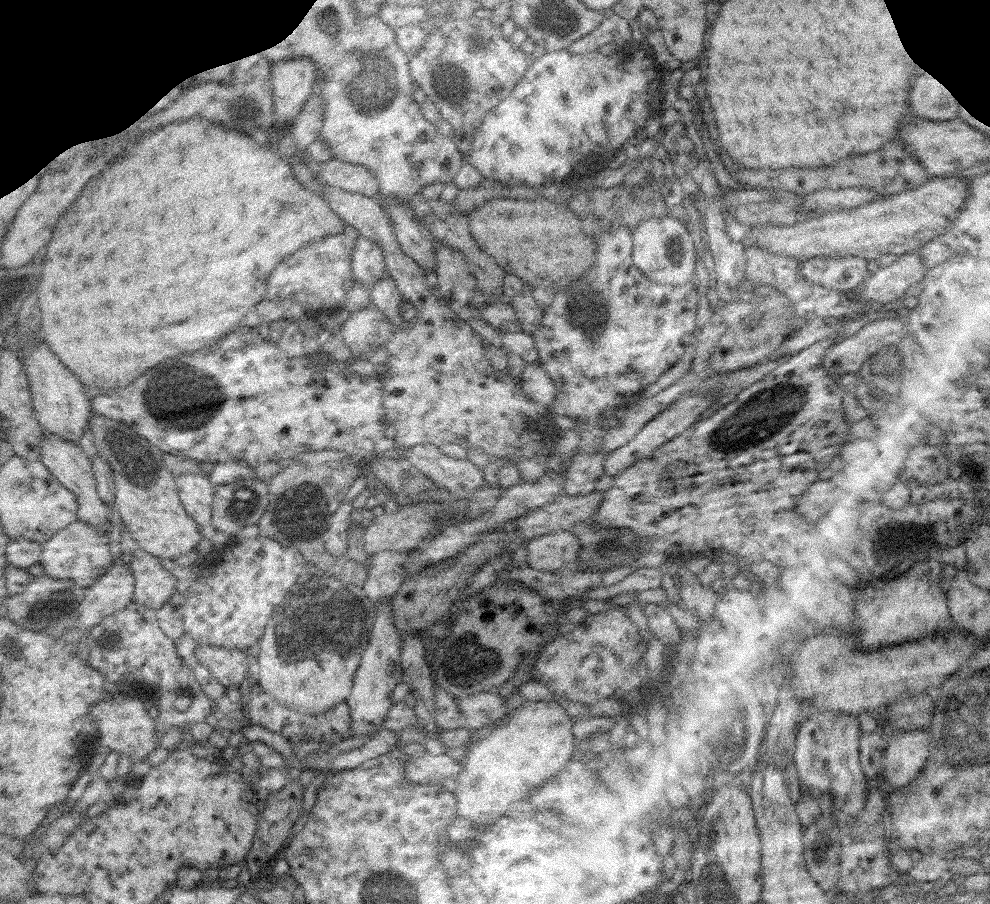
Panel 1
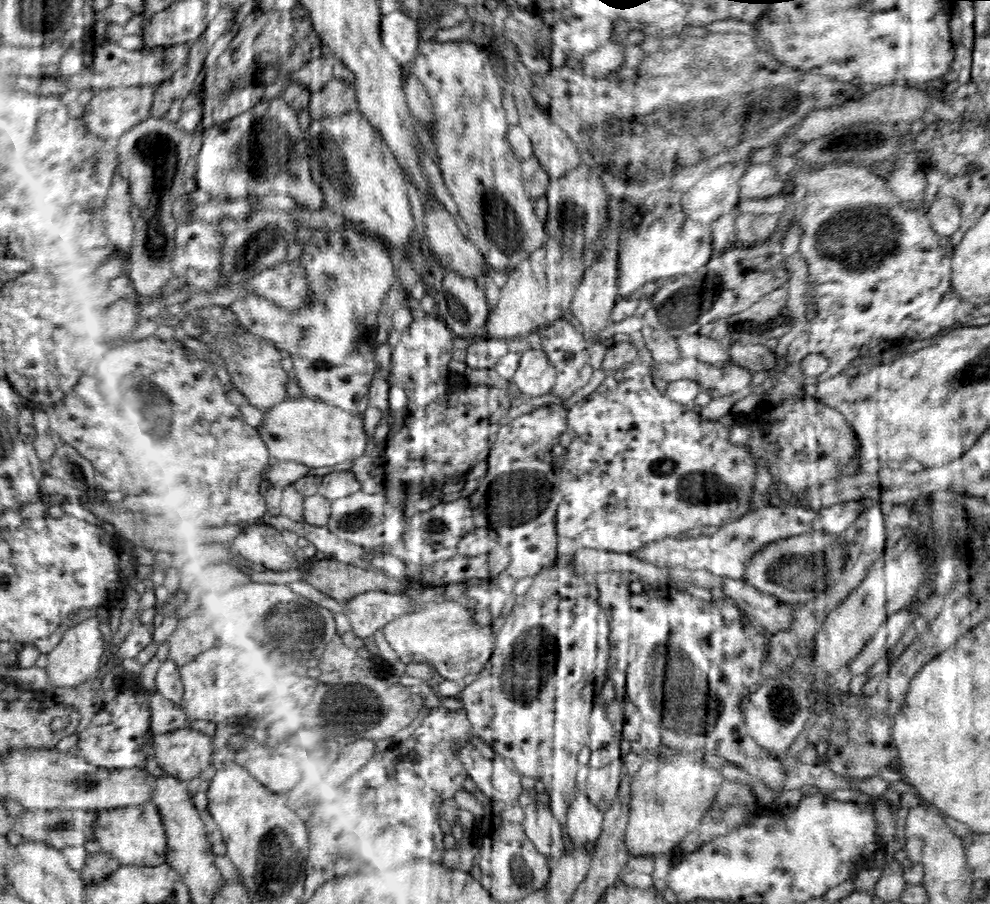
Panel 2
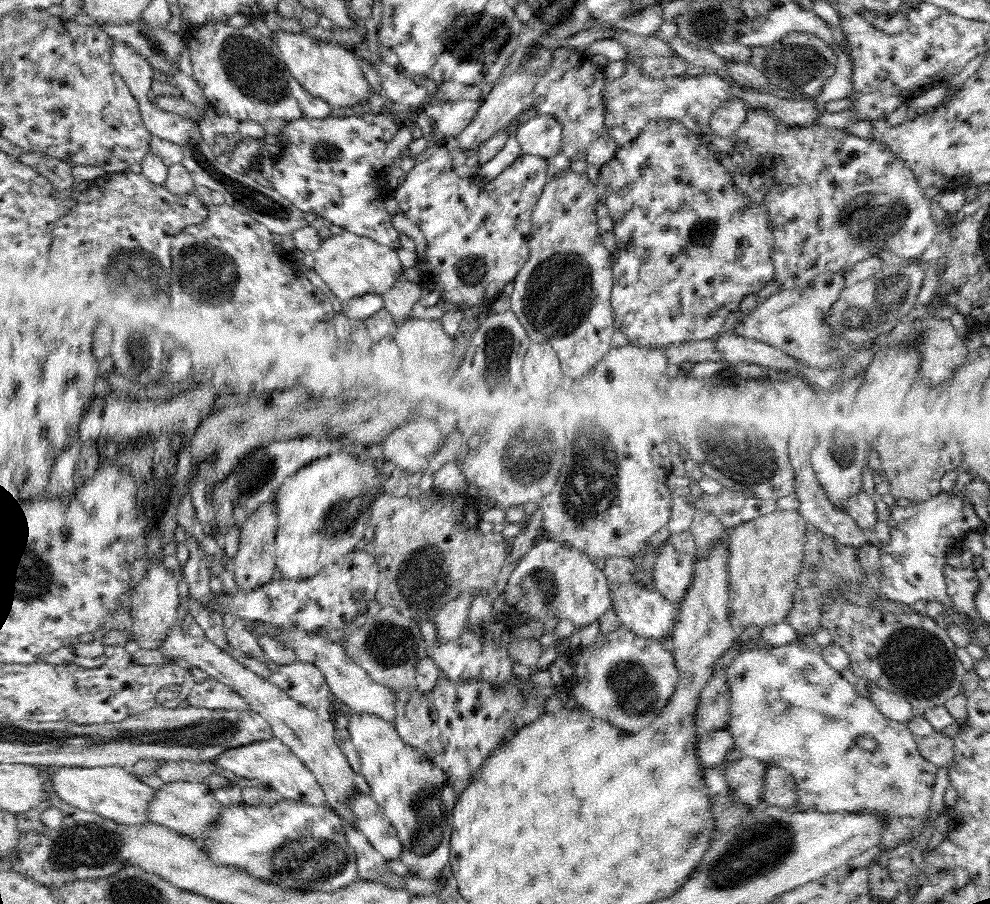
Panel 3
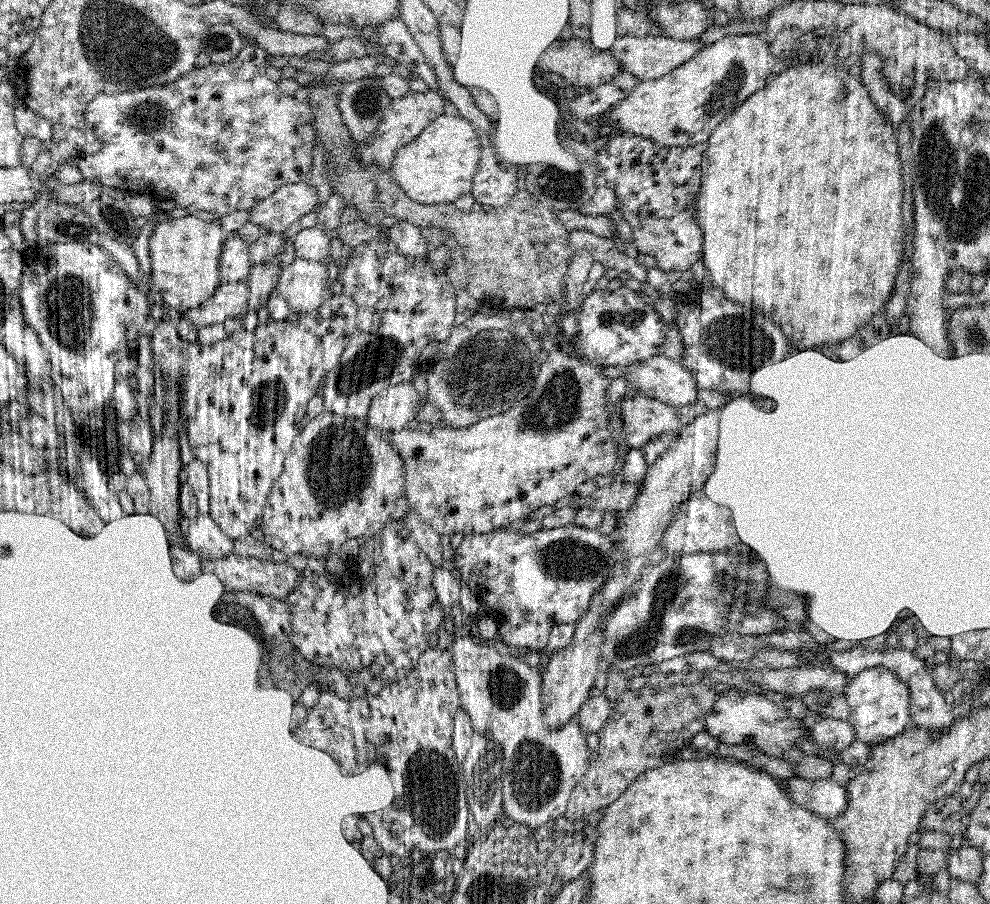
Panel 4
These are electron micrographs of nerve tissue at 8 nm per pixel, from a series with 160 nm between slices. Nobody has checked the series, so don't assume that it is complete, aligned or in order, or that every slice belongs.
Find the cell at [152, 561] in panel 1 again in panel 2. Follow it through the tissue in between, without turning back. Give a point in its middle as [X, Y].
[183, 753]

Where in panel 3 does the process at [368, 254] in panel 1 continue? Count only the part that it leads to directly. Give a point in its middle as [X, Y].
[646, 612]

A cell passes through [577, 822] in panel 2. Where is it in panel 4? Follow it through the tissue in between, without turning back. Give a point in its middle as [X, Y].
[645, 418]

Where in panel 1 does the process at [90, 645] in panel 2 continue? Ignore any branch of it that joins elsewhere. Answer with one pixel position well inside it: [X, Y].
[125, 727]

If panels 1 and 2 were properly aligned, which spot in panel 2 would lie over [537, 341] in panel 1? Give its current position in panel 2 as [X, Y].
[627, 703]

